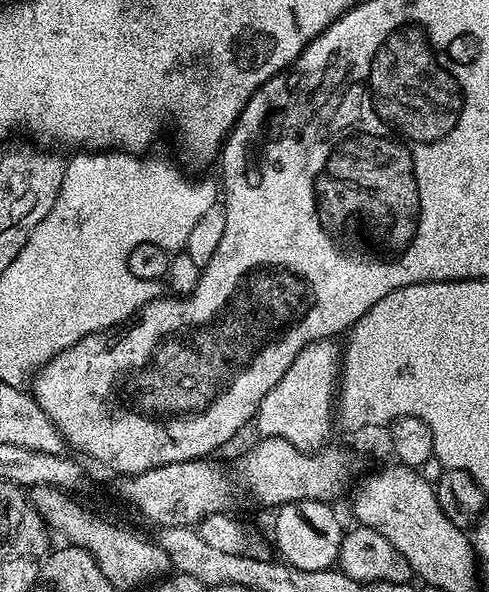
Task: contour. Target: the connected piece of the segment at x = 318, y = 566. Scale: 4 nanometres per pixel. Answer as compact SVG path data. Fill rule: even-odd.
M305 500L303 503L281 504L275 509L272 536L283 563L303 572L326 572L339 561L345 529L340 528L340 520L332 507L323 500Z

